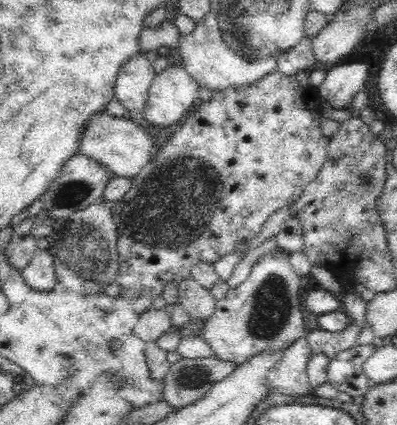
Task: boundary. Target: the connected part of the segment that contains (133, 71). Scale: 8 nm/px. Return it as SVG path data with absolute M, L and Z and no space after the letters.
M138 51L136 56L122 64L116 76L114 97L132 114L144 109L149 86L156 75L151 63L142 51Z

